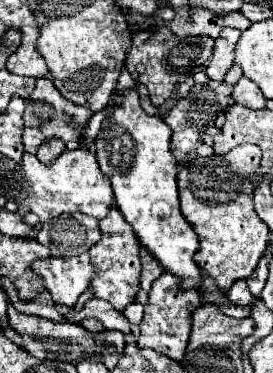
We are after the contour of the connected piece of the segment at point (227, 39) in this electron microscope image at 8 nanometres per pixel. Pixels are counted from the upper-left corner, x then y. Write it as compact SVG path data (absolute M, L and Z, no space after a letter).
M223 28L219 38L215 40L215 50L211 56L211 62L205 70L205 74L215 80L215 82L223 82L225 72L231 68L233 64L233 56L235 56L235 44L239 40L241 32L235 28Z

